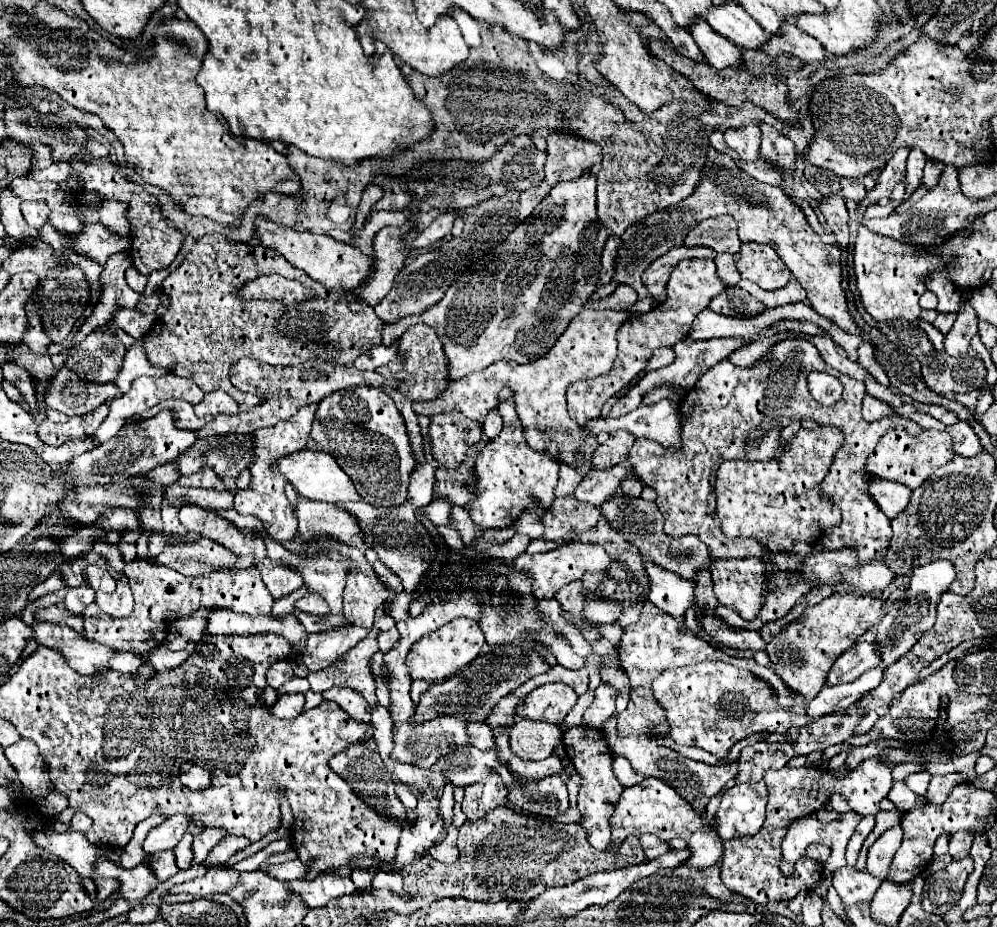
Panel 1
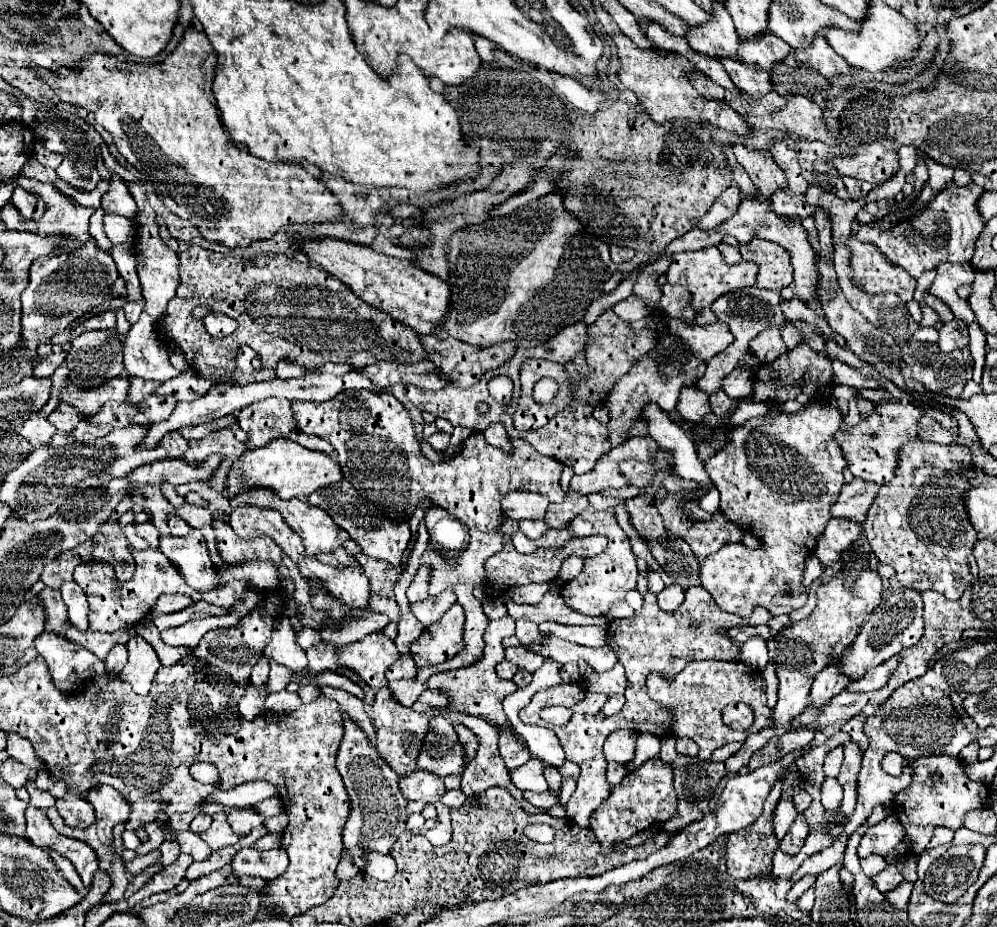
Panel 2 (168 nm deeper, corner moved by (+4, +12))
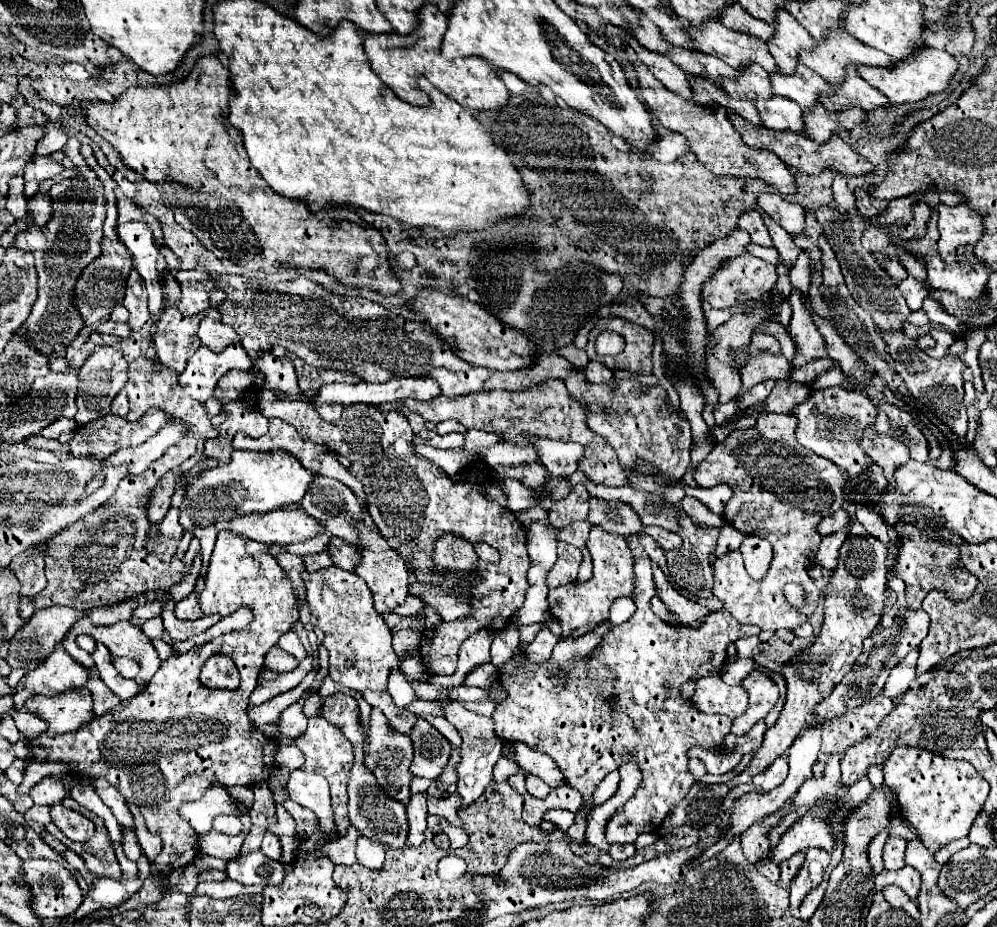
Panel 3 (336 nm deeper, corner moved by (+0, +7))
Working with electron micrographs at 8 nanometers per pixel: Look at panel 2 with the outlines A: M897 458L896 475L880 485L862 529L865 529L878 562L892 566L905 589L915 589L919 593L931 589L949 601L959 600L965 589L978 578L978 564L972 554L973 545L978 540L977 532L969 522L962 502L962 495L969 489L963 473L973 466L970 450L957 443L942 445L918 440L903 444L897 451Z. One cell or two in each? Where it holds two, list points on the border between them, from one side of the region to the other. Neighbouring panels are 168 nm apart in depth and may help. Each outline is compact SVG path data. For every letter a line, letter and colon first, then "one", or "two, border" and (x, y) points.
A: one

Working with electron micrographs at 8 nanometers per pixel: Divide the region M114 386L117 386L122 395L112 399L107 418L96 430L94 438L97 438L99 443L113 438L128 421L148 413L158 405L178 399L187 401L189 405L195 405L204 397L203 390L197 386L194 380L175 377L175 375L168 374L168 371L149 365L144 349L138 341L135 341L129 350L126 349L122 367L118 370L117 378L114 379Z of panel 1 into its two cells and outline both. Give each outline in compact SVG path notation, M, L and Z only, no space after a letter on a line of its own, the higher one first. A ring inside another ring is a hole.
M135 341L129 350L126 349L122 367L118 370L117 378L114 379L114 386L117 386L120 392L126 393L136 378L160 377L164 374L168 374L168 371L149 365L144 349L138 341Z
M164 374L160 377L141 376L136 378L130 389L126 393L122 393L118 398L112 399L109 414L101 426L96 430L95 437L99 443L106 442L109 438L116 436L123 425L130 420L138 418L139 415L148 413L154 407L162 405L166 402L187 401L189 405L195 405L204 397L203 390L197 386L194 380L185 377L175 377L175 375Z

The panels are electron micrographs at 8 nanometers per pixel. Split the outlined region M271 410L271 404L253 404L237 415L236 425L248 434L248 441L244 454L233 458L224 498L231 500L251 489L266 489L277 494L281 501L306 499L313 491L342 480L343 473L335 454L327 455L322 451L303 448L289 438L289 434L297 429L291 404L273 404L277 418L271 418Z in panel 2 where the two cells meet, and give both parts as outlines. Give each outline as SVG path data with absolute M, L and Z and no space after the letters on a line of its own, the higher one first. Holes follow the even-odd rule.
M253 404L239 412L237 426L248 434L246 450L265 446L278 437L289 437L296 431L291 404L273 404L277 418L271 418L271 404Z
M289 437L270 440L265 446L246 450L244 454L233 458L231 470L227 474L227 488L224 498L231 500L238 494L251 489L266 489L277 494L281 501L293 498L306 499L308 494L323 486L342 480L343 473L334 455L324 454L303 448Z

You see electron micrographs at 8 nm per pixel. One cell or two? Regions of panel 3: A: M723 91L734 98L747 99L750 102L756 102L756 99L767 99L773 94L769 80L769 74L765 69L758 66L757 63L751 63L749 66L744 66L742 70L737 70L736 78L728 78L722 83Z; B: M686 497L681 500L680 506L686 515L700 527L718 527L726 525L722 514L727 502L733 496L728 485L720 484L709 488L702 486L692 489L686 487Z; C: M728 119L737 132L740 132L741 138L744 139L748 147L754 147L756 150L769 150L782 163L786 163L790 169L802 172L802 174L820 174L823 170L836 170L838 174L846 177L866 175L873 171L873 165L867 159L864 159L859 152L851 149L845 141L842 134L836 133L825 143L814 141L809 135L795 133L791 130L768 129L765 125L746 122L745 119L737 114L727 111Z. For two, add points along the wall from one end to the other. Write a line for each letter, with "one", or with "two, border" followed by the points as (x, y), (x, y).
A: one
B: two, border (687, 495), (698, 499), (713, 512), (721, 516)
C: one

